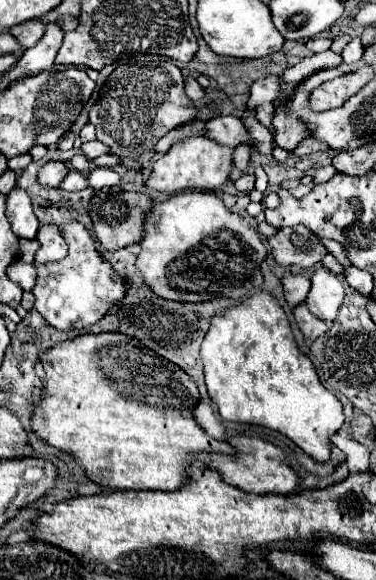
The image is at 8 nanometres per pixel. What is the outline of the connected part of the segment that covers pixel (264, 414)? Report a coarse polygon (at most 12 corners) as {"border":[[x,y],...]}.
{"border":[[271,293],[201,343],[223,419],[317,461],[345,421]]}

